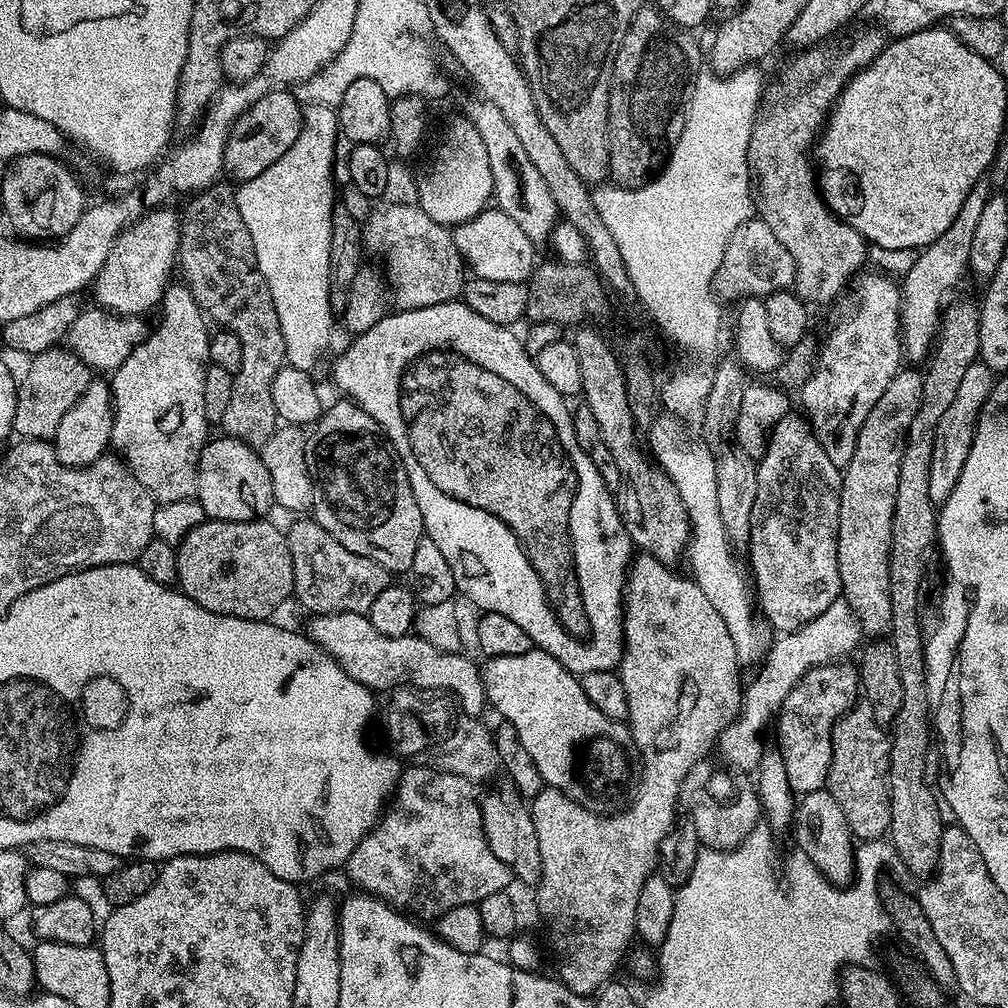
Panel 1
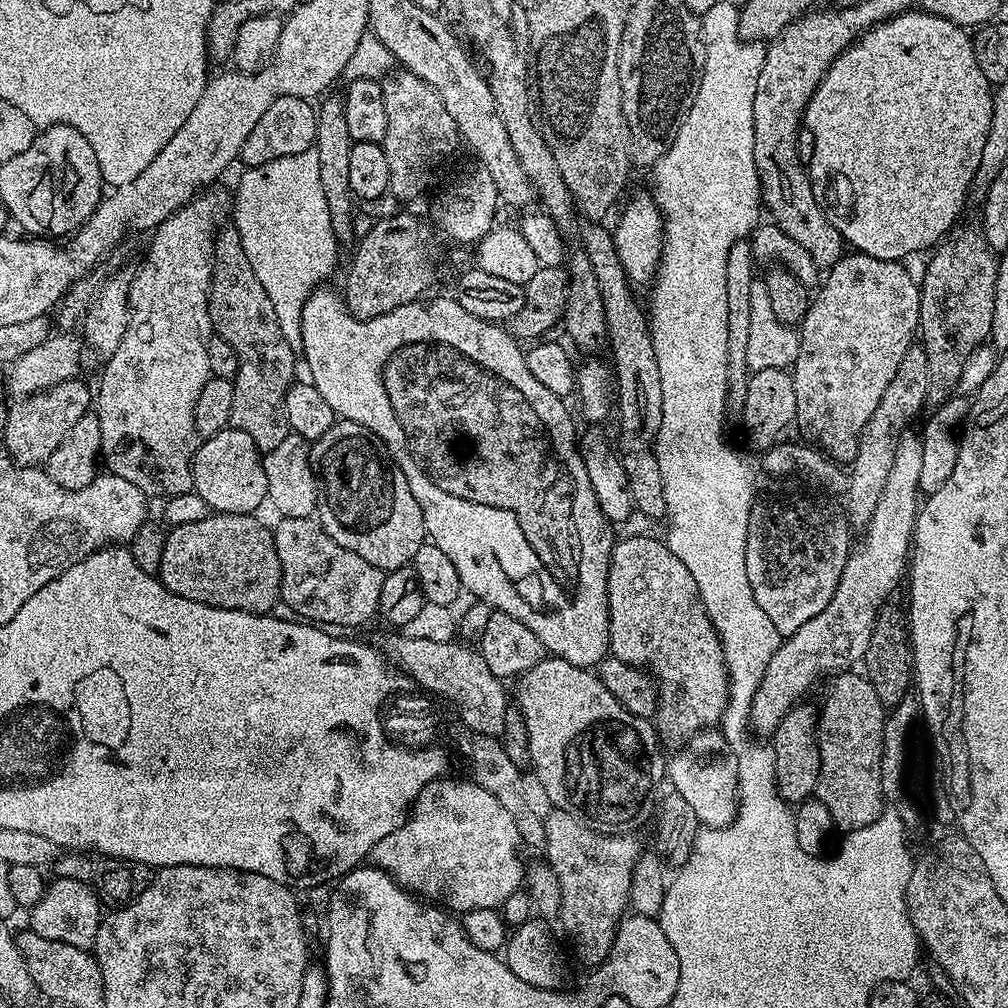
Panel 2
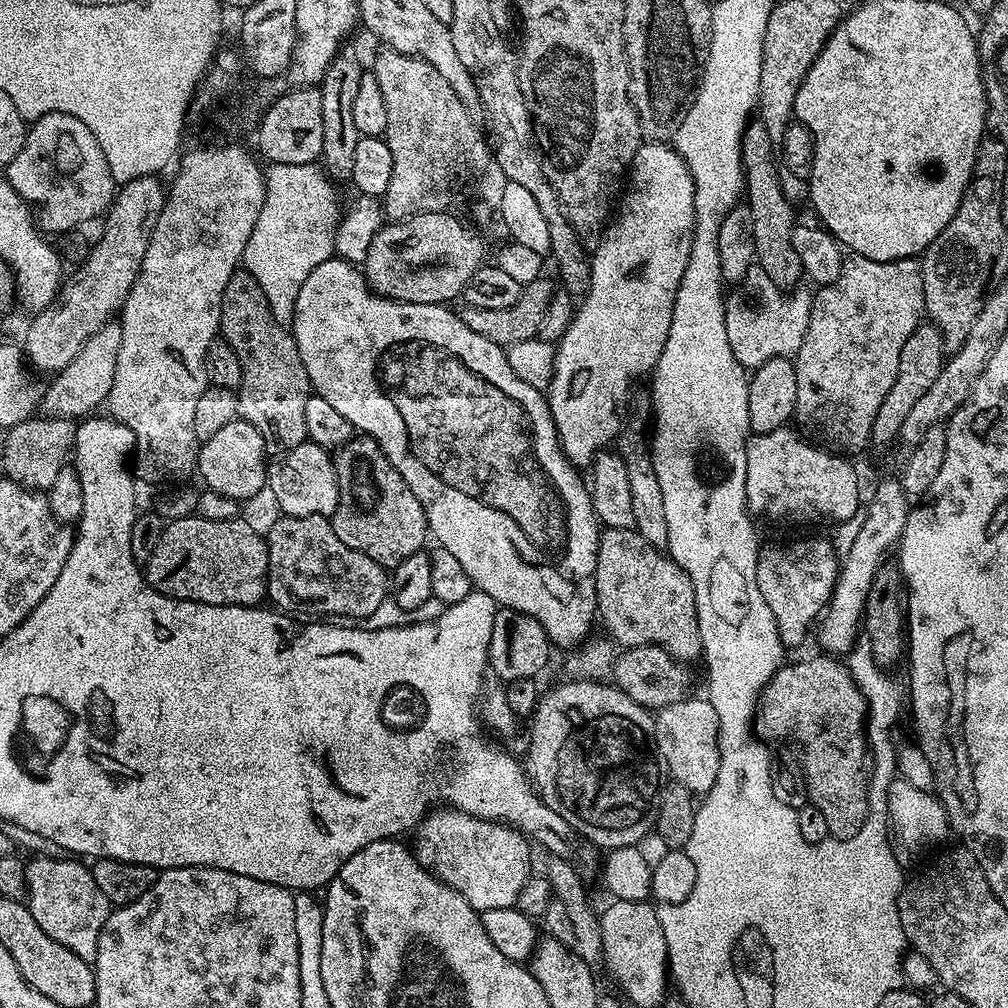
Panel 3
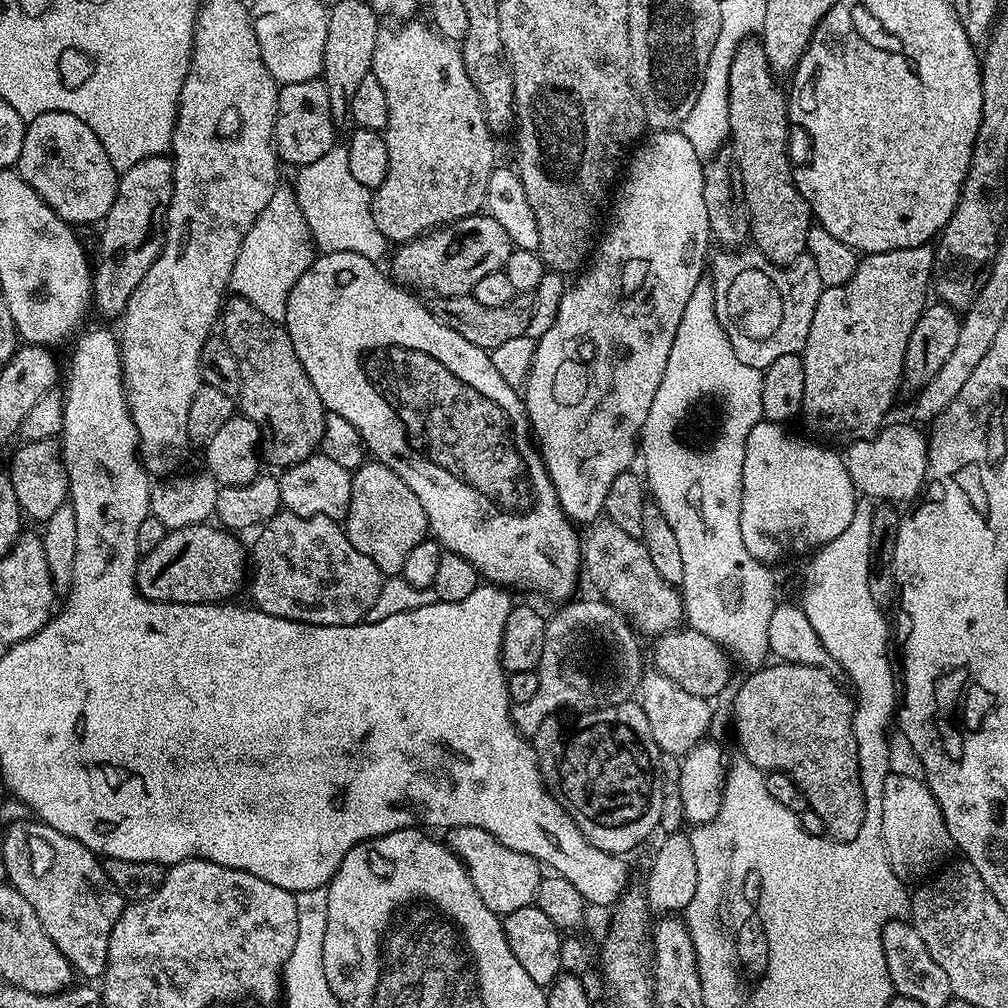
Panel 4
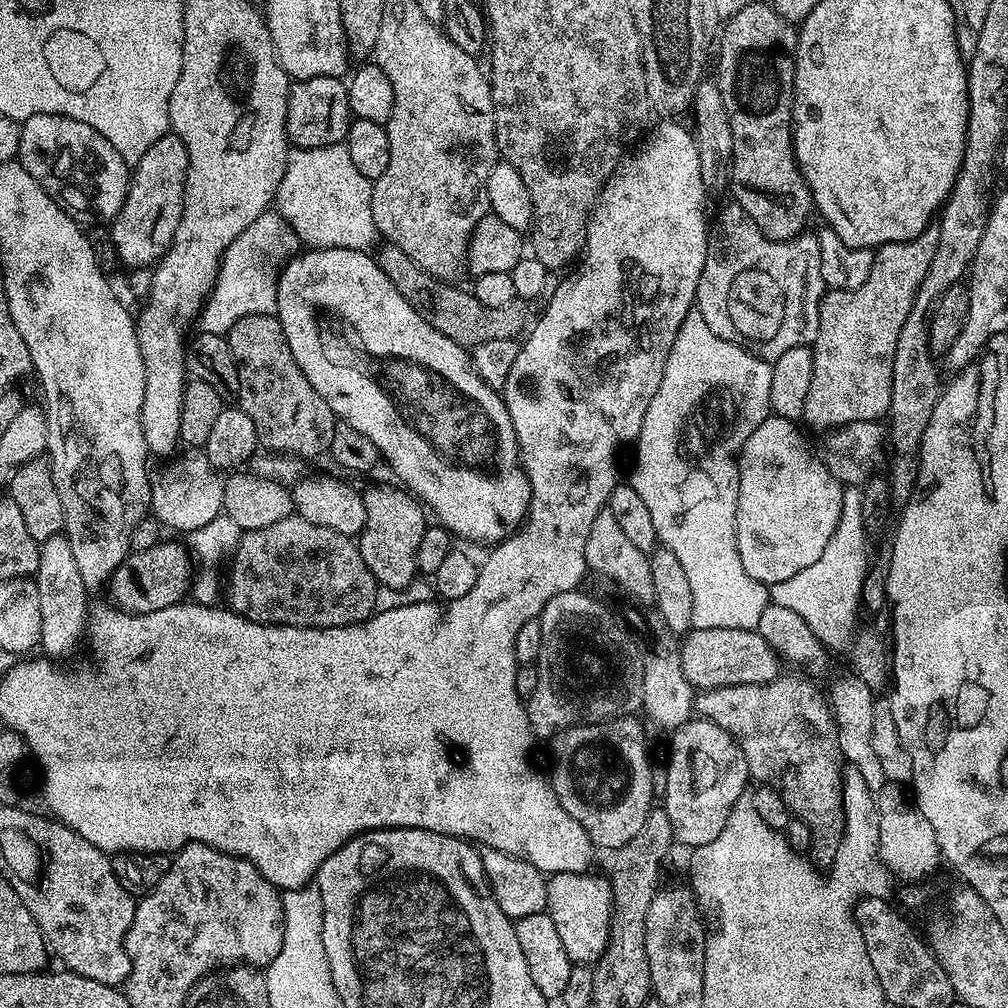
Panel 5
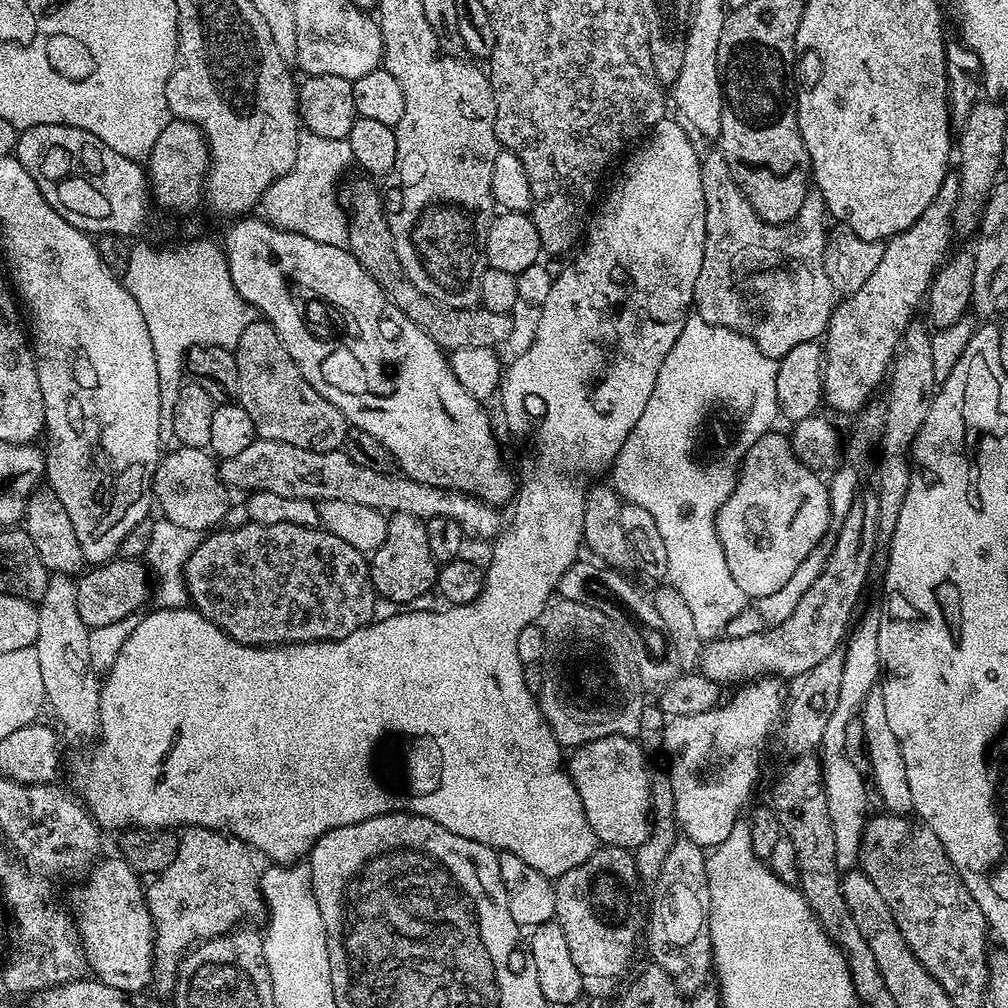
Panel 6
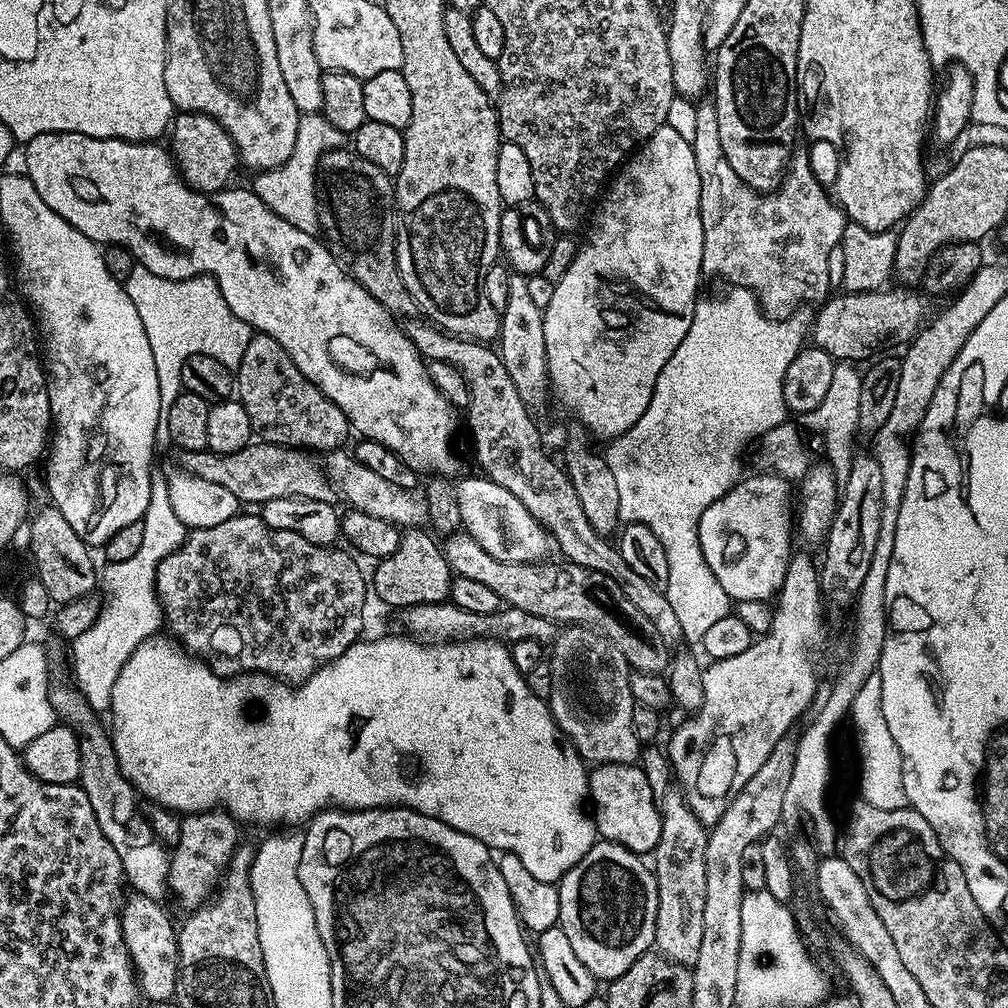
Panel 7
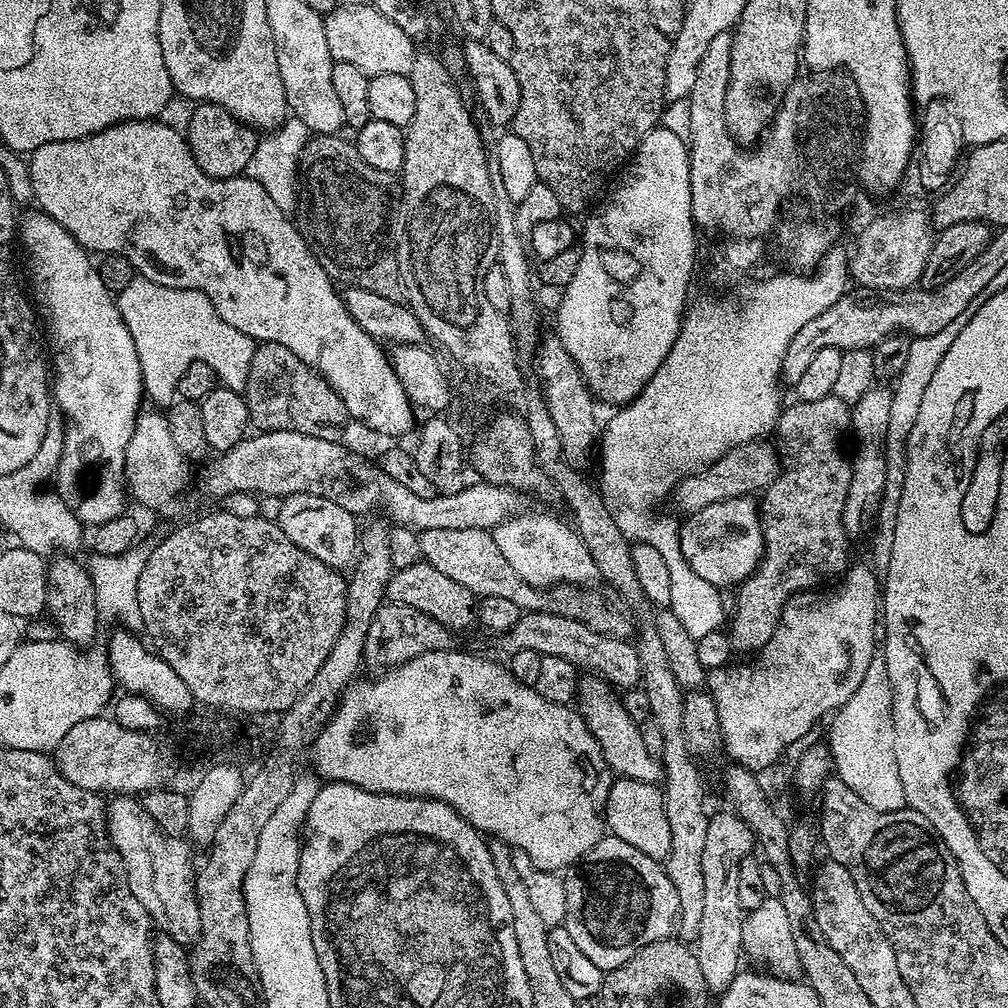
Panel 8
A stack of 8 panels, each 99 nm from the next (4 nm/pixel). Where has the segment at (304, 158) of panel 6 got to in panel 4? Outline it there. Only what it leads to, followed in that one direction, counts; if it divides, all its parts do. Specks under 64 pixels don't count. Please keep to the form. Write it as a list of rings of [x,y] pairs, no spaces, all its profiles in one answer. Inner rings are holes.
[[[347,147],[331,148],[317,161],[301,165],[297,172],[299,174],[296,178],[296,184],[294,183],[296,201],[302,210],[303,217],[306,218],[307,225],[310,226],[313,243],[317,249],[321,253],[354,253],[375,261],[382,259],[381,257],[388,247],[388,241],[378,230],[378,226],[374,224],[371,189],[357,181],[350,171]]]

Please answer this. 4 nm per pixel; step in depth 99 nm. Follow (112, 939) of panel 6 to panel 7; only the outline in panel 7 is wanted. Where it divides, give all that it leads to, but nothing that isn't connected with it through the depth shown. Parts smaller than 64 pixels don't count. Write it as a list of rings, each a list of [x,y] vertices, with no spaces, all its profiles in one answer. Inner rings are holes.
[[[132,894],[125,899],[120,910],[120,925],[126,950],[136,971],[136,982],[141,997],[148,1000],[171,1001],[176,995],[176,979],[180,969],[180,955],[176,945],[177,925],[172,925],[165,905],[159,900]]]

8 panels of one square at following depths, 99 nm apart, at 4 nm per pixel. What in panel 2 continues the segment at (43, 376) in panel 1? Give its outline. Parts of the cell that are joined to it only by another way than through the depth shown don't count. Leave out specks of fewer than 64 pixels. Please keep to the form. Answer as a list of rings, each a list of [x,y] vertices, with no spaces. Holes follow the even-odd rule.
[[[83,379],[58,382],[53,388],[35,392],[15,401],[8,409],[6,426],[2,430],[4,444],[8,447],[7,455],[21,466],[47,465],[50,454],[58,450],[58,445],[66,434],[78,423],[78,418],[89,415],[94,404],[94,392],[87,388]]]

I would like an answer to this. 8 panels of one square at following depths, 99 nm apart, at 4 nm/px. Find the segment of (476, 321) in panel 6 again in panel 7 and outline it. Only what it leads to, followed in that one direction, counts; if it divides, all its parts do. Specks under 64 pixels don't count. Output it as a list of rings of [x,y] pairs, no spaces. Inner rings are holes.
[[[344,146],[325,153],[317,162],[315,173],[319,231],[334,259],[371,296],[378,298],[385,310],[400,318],[415,317],[416,303],[400,281],[396,265],[398,213],[393,177]]]

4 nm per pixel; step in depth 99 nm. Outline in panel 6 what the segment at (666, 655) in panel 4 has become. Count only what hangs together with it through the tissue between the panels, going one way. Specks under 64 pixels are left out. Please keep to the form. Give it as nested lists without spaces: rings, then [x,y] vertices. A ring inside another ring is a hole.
[[[861,491],[850,507],[846,520],[835,531],[836,541],[832,553],[814,580],[812,588],[802,595],[802,600],[798,602],[790,618],[780,627],[769,627],[758,633],[747,634],[746,637],[724,636],[707,641],[700,649],[699,675],[710,678],[721,686],[736,686],[741,682],[759,680],[762,676],[795,681],[814,670],[814,666],[818,666],[822,658],[834,654],[841,647],[853,623],[852,614],[864,590],[864,583],[868,580],[872,559],[878,555],[876,492]]]

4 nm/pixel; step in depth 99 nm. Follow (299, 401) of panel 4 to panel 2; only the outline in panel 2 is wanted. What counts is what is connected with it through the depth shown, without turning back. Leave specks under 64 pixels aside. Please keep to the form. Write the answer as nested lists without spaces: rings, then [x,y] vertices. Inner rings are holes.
[[[234,226],[221,227],[216,233],[212,290],[208,301],[213,333],[226,338],[226,342],[234,346],[234,354],[238,354],[238,374],[234,381],[234,410],[230,410],[231,427],[250,434],[261,453],[274,450],[274,446],[282,443],[282,438],[290,435],[286,416],[286,394],[297,379],[298,352],[290,346],[290,342],[286,342],[286,334],[282,334],[282,326],[278,326],[278,314],[274,314],[274,302],[270,302],[270,294],[266,294],[262,282],[258,282],[258,274],[254,274],[254,266],[250,266],[250,258],[246,258],[242,238]]]

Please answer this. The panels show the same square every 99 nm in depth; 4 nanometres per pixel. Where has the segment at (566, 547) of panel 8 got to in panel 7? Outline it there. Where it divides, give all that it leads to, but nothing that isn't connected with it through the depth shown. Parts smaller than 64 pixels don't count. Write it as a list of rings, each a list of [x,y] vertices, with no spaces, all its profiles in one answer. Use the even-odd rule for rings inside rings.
[[[483,474],[468,476],[461,484],[455,485],[456,501],[460,503],[460,522],[463,531],[472,536],[488,554],[498,558],[498,562],[514,562],[515,564],[534,564],[545,559],[550,548],[548,529],[541,526],[506,490],[506,486],[498,486],[498,482],[489,480]]]

